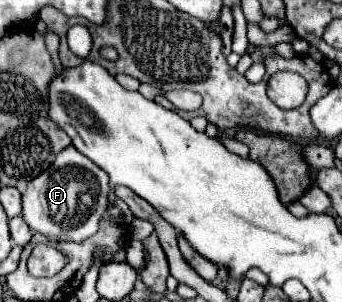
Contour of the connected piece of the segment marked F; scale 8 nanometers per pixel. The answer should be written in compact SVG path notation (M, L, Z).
M68 146L56 154L56 160L40 176L28 182L28 188L22 194L22 206L22 218L30 230L52 240L82 242L98 232L98 222L106 212L108 176L104 176L92 160Z

